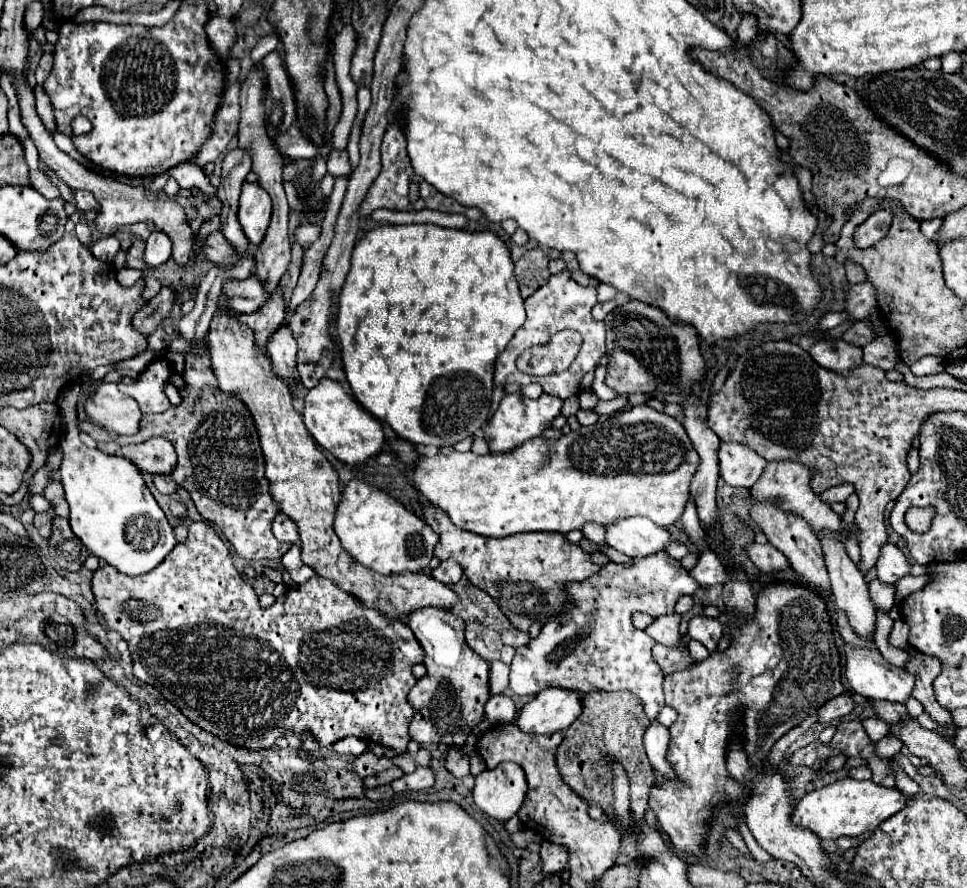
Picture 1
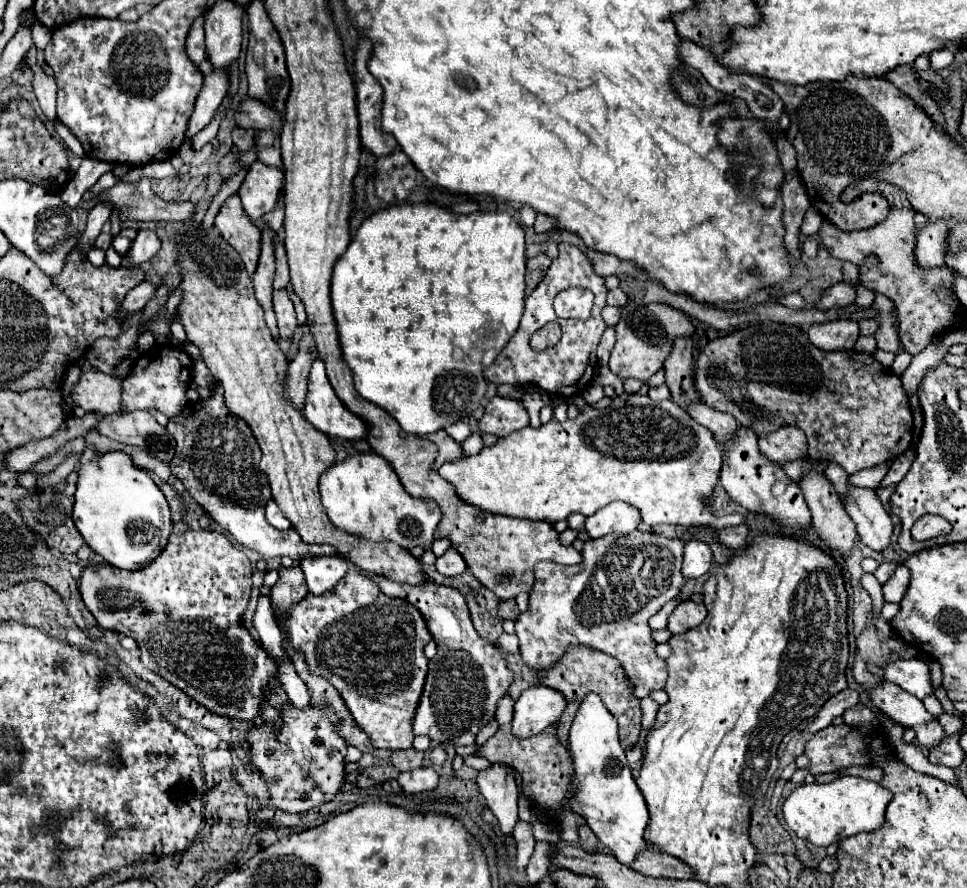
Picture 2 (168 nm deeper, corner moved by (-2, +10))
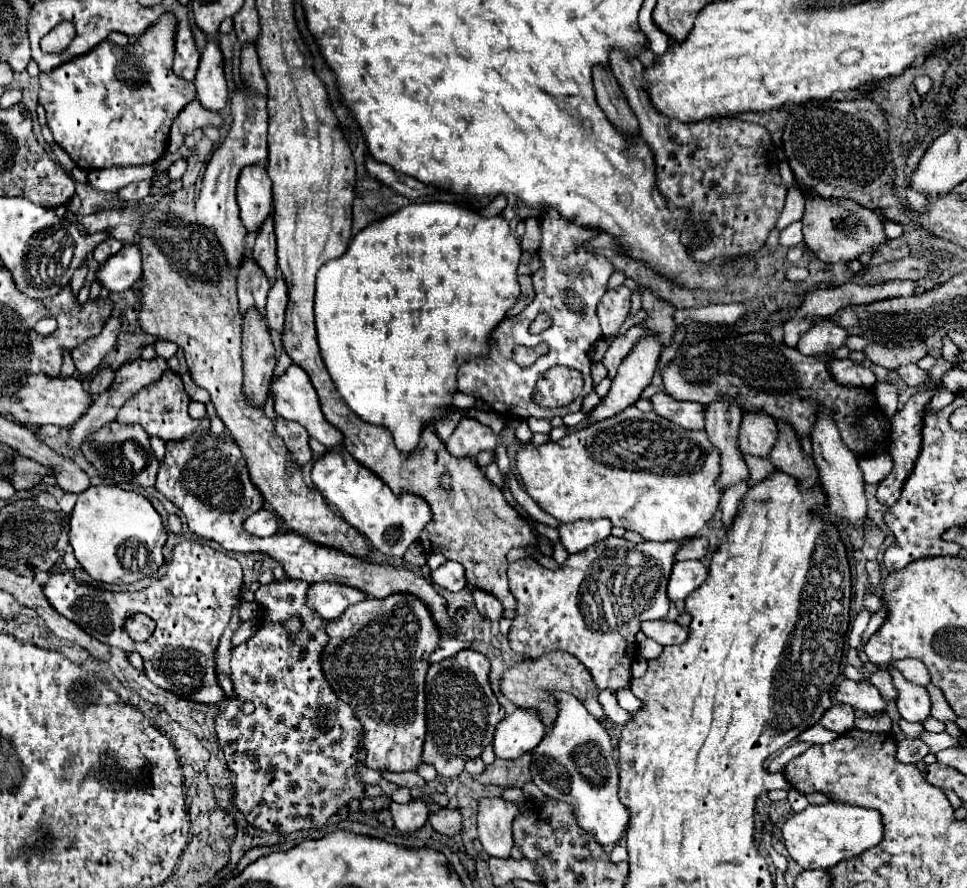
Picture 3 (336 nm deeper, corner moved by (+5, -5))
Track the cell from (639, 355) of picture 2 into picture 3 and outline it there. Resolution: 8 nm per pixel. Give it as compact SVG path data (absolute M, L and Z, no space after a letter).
M635 325L635 327L631 327L627 333L617 335L617 337L611 341L611 345L609 345L609 349L607 349L605 357L603 357L603 365L607 367L611 379L615 377L617 367L621 365L621 361L625 359L625 355L633 349L633 345L635 345L643 335L645 335L645 329L643 329L641 325Z

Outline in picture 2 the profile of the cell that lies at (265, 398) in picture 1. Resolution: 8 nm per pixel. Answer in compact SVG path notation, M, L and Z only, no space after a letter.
M202 210L196 216L196 224L186 224L182 248L178 248L182 256L184 288L184 298L178 306L180 322L184 324L190 342L202 350L202 360L210 374L224 386L224 398L230 412L248 420L264 454L260 468L268 476L272 498L304 542L334 546L338 556L368 576L384 576L392 582L410 586L428 584L430 578L420 560L408 550L392 542L376 544L362 540L330 524L320 504L318 482L322 472L334 466L336 452L330 440L314 430L298 408L292 408L292 404L284 400L288 360L278 342L272 340L244 262L238 252L222 240L216 228L200 232L200 222Z

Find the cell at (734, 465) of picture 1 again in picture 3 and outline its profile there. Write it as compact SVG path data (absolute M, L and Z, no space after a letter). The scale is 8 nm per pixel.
M655 393L651 399L653 411L669 421L675 421L677 425L685 429L705 429L705 413L701 403L689 403L689 401L677 401L667 393Z

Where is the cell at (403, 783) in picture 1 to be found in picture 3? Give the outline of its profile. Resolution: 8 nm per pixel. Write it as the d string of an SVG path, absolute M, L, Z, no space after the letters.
M393 801L389 809L393 813L395 829L401 833L417 831L427 823L427 805L423 801L409 801L405 805Z

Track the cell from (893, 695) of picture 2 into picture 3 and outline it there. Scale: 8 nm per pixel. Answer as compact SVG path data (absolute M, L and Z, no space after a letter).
M843 679L835 691L835 699L837 699L837 703L847 703L869 715L881 713L887 707L879 695L879 689L867 681L857 683L851 679Z

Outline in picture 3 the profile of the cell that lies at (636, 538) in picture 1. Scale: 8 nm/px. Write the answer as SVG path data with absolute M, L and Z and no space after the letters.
M593 519L581 523L559 523L559 541L567 549L567 553L579 553L585 547L603 541L611 535L611 521L609 519Z

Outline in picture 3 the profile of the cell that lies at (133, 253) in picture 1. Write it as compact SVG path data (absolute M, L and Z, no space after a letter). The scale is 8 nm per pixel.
M105 239L105 241L101 241L101 243L95 247L93 259L95 259L97 263L105 263L105 259L111 257L111 255L115 255L117 251L121 251L121 247L123 247L121 241L117 241L117 239Z

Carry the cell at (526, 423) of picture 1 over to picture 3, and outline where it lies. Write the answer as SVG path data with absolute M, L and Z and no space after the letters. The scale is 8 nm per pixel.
M463 417L445 445L455 457L475 457L479 451L495 449L497 443L503 443L507 447L513 441L515 435L509 429L503 429L501 435L495 435L487 425L479 423L477 419Z

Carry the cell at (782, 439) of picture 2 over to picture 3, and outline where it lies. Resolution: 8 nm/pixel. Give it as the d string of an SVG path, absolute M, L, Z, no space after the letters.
M753 411L753 415L743 415L739 431L739 447L743 453L767 457L775 441L777 441L775 419L769 419L769 415L761 415L761 411Z

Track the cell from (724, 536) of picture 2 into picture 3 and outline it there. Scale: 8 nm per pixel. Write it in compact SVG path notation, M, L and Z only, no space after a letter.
M693 537L687 543L681 545L681 549L675 555L675 561L687 561L687 559L703 559L707 553L707 547L703 547L703 537Z

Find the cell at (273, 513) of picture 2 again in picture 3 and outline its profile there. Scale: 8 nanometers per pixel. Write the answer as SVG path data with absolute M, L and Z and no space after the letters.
M259 509L257 513L249 515L249 519L245 519L245 531L249 531L251 535L257 535L257 537L275 535L277 519L269 509Z

